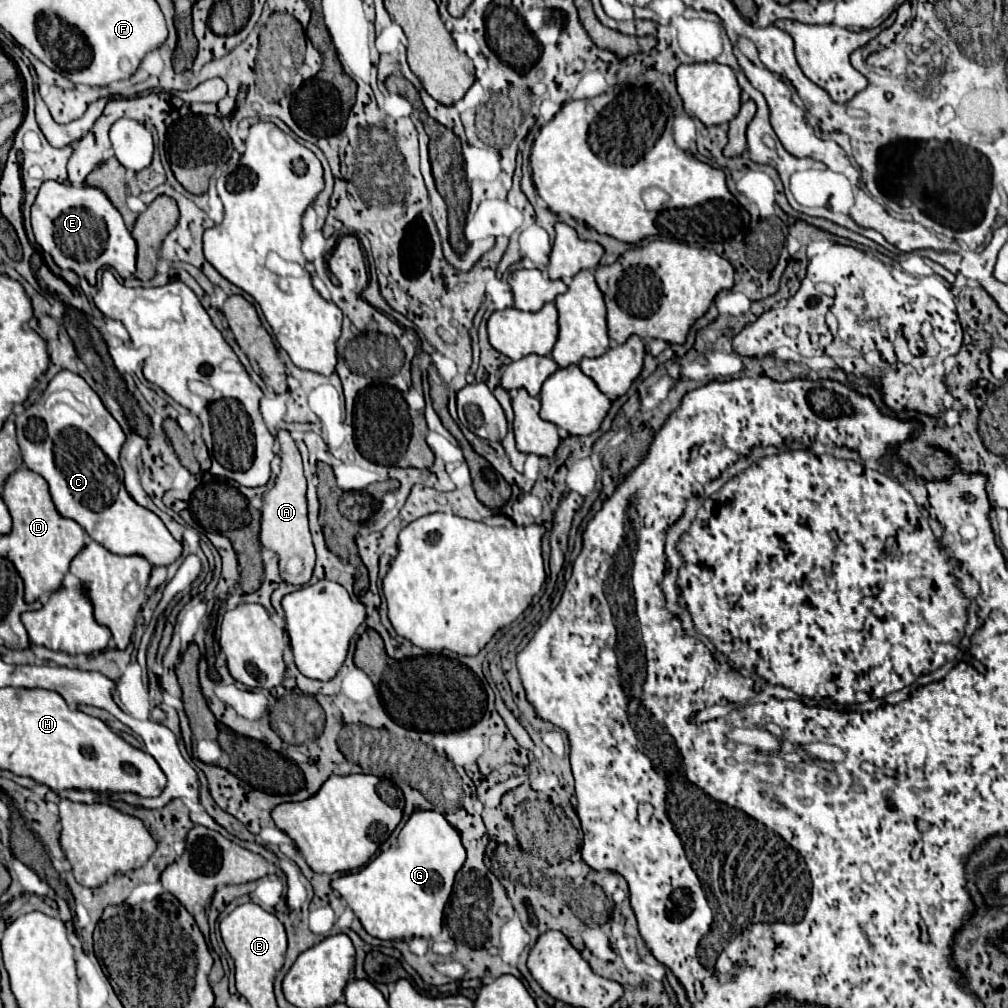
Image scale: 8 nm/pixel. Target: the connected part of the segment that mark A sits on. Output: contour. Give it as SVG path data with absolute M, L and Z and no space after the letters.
M281 429L277 433L279 445L281 445L281 473L275 479L275 485L267 491L263 497L263 509L261 509L261 545L265 549L271 549L279 555L279 569L281 579L291 585L305 585L311 579L313 567L315 567L315 549L311 543L311 533L307 527L307 481L303 475L301 455L291 439L289 431Z

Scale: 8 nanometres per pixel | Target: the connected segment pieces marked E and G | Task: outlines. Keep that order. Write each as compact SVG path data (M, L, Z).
M45 181L31 207L31 225L43 251L51 253L57 263L67 263L73 271L87 271L89 279L93 275L93 285L101 267L115 269L123 279L129 279L135 273L135 239L125 227L121 213L109 203L109 197L103 191L97 191L97 187Z
M417 809L399 833L401 849L383 851L363 869L341 875L331 887L347 901L363 929L377 939L433 939L441 933L443 909L449 901L455 873L465 861L459 831L439 811Z

